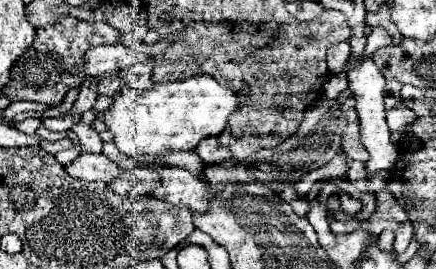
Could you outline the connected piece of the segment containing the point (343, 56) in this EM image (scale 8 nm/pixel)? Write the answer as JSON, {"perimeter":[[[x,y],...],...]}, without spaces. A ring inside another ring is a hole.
{"perimeter":[[[338,42],[338,44],[332,44],[328,48],[328,70],[330,70],[330,74],[338,74],[346,66],[348,54],[350,54],[348,42]]]}

